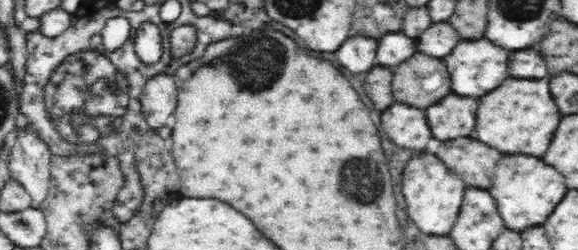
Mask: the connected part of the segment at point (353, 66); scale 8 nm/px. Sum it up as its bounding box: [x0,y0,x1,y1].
[335,36,377,74]

